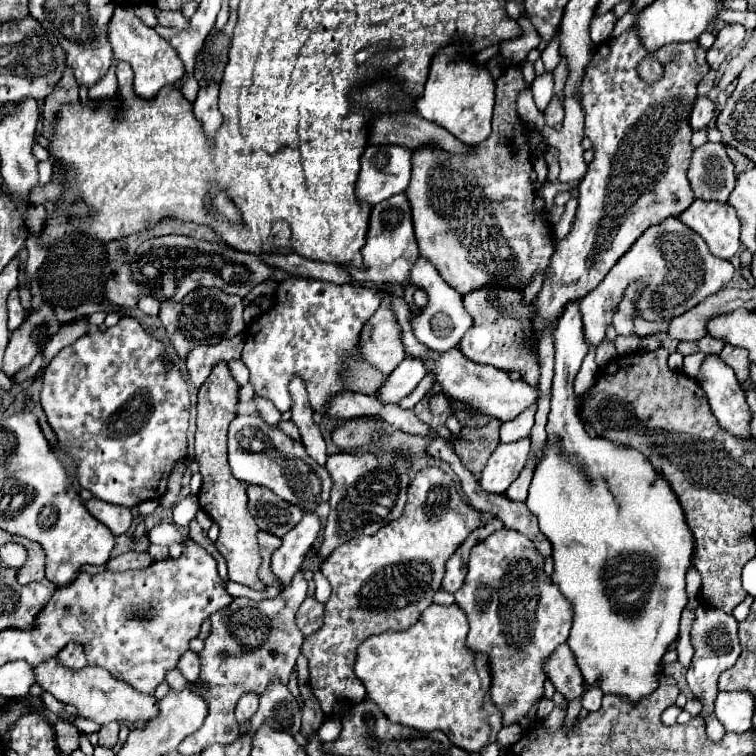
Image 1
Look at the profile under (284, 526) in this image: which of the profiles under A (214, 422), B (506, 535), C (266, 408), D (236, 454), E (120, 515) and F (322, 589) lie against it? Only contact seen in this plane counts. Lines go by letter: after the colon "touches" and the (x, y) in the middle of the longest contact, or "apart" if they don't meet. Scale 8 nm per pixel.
A: touches (249, 509)
B: apart
C: apart
D: touches (278, 496)
E: apart
F: apart

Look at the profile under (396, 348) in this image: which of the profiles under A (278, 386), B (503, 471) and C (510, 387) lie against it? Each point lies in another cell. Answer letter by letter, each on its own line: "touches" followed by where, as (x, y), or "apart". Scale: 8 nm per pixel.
A: touches (363, 327)
B: apart
C: touches (398, 326)

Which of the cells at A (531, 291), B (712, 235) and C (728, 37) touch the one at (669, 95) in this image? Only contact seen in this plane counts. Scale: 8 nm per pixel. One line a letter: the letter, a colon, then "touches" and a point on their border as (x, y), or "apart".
A: touches (540, 288)
B: touches (687, 207)
C: touches (706, 60)

